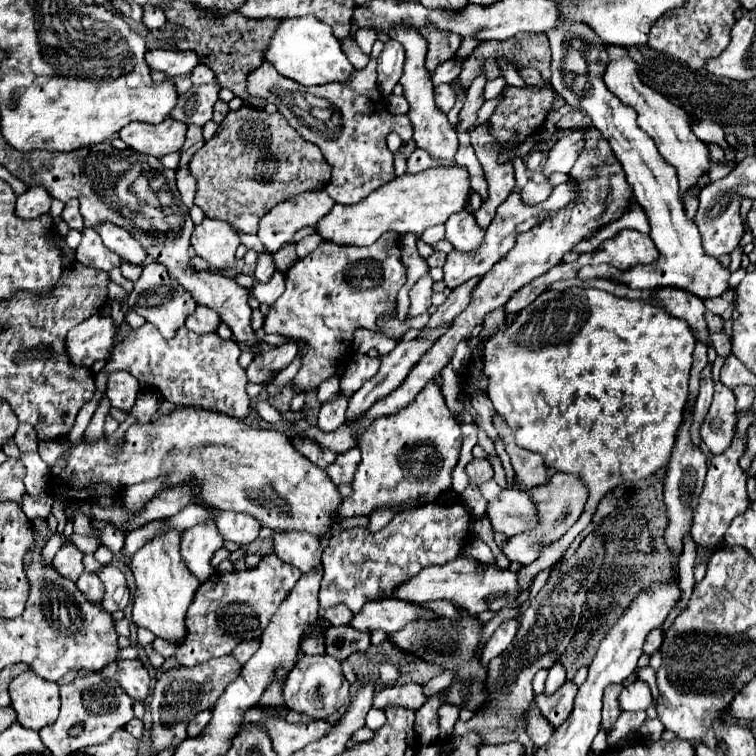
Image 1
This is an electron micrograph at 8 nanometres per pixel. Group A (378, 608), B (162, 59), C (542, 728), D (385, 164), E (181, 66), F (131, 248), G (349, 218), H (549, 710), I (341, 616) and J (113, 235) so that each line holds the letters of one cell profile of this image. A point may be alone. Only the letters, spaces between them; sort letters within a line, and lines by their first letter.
A
B E
C
D
F J
G
H
I

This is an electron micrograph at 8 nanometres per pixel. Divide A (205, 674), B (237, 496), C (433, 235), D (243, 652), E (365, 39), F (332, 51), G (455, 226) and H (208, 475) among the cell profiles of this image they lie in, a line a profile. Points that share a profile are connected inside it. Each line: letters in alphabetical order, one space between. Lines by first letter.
A
B H
C
D
E
F
G

